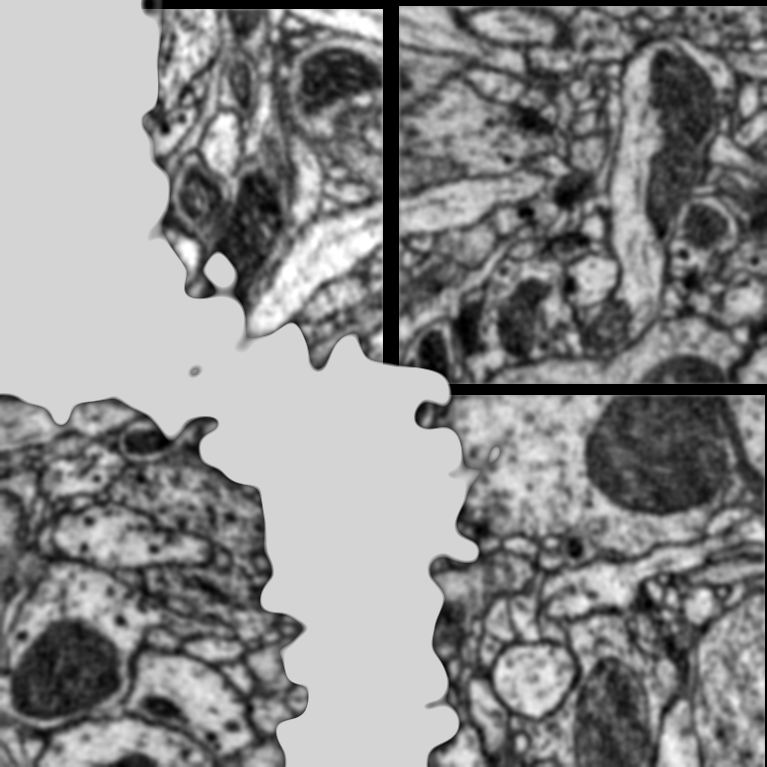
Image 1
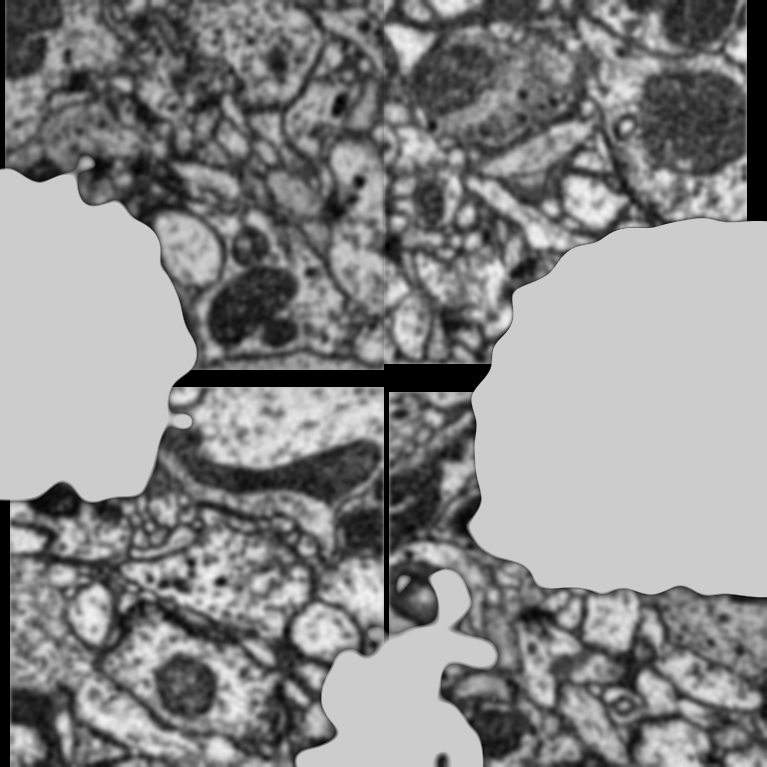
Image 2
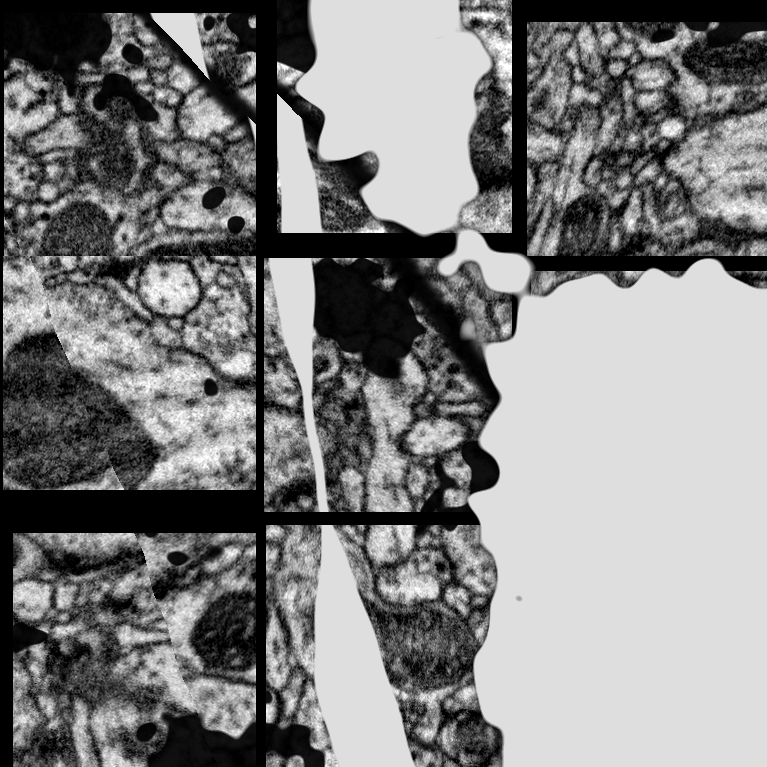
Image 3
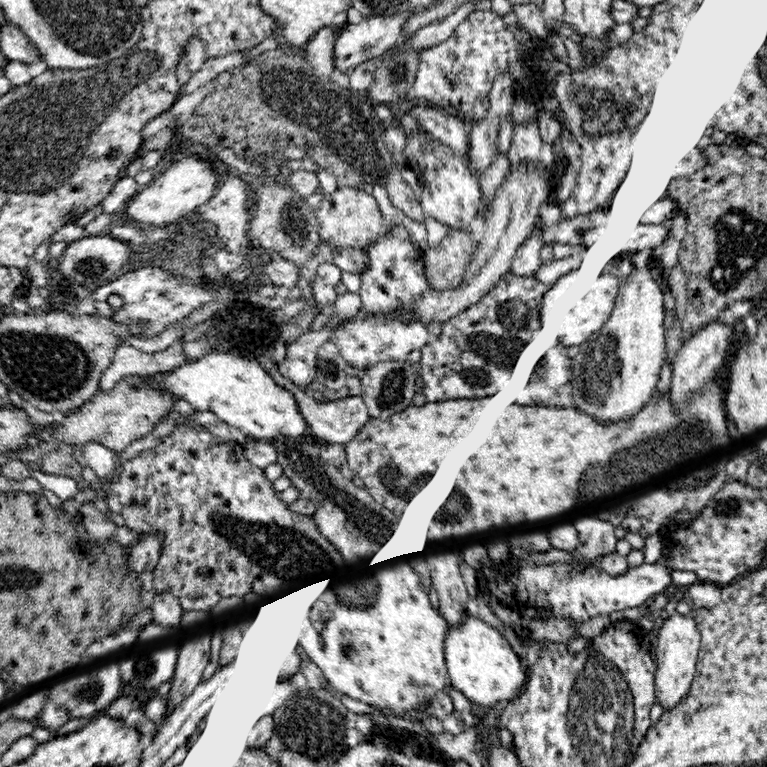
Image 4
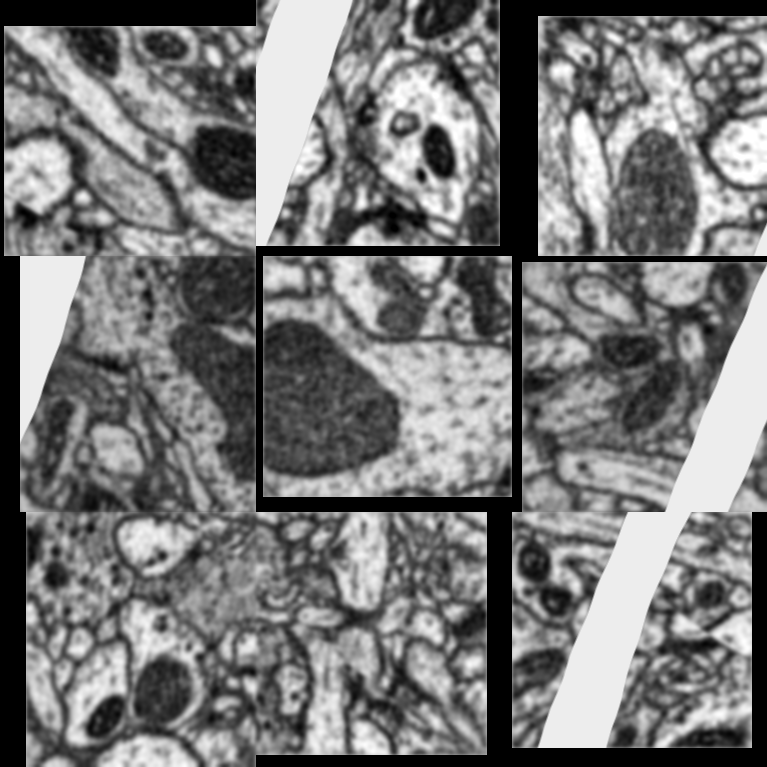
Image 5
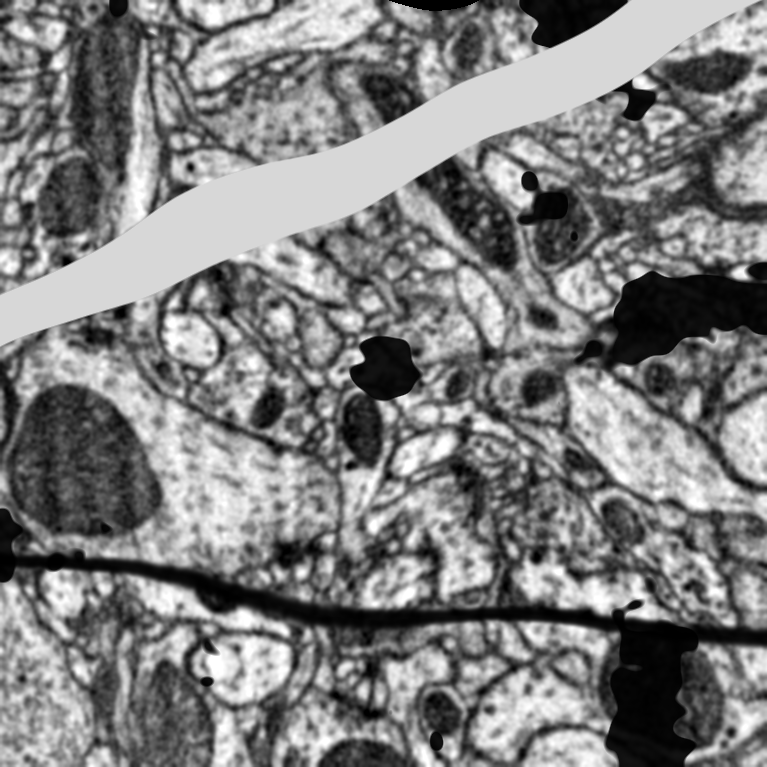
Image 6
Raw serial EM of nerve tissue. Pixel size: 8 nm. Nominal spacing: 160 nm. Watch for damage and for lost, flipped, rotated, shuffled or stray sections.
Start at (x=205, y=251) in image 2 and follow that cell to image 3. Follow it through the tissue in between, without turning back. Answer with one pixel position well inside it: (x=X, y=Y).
(x=167, y=288)

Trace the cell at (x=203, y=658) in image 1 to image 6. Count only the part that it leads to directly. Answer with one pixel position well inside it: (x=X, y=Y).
(x=501, y=637)

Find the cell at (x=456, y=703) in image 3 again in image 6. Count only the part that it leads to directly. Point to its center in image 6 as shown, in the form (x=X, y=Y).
(x=470, y=675)

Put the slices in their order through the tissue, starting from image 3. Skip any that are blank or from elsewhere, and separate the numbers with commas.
3, 6, 1, 5, 4, 2

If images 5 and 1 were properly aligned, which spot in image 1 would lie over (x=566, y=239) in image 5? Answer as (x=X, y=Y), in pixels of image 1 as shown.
(x=702, y=764)

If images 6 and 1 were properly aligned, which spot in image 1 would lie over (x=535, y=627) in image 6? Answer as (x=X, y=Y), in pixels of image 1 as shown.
(x=215, y=640)

